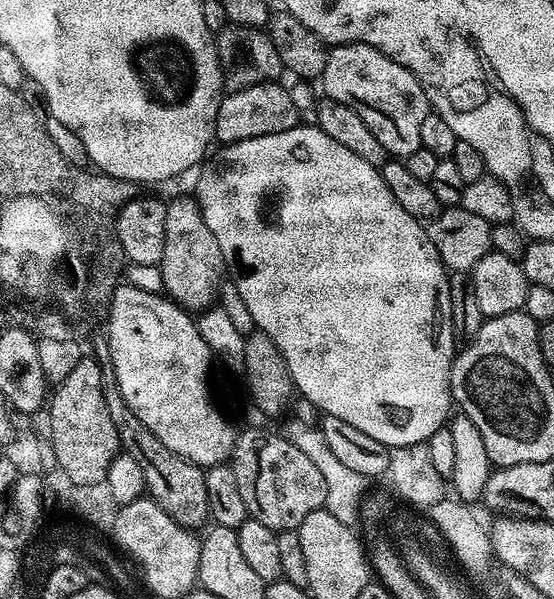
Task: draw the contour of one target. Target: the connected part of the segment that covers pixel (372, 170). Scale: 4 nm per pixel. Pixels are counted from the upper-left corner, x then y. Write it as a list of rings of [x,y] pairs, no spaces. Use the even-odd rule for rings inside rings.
[[[301,123],[294,126],[290,131],[278,131],[278,135],[258,135],[254,139],[234,141],[225,144],[221,149],[224,150],[212,162],[210,162],[211,160],[207,162],[194,196],[197,203],[200,204],[202,219],[206,219],[206,227],[210,227],[210,231],[214,231],[214,239],[218,239],[218,248],[222,251],[222,259],[224,260],[227,276],[236,285],[238,294],[242,295],[242,300],[246,303],[247,310],[253,316],[257,330],[270,335],[270,339],[274,339],[274,347],[278,347],[278,351],[282,355],[295,392],[301,398],[309,400],[323,416],[343,419],[345,423],[351,423],[353,427],[358,427],[358,431],[378,439],[378,443],[387,445],[392,449],[428,442],[430,435],[434,435],[434,431],[445,428],[446,422],[454,409],[452,399],[452,358],[456,356],[458,346],[455,343],[451,329],[450,283],[448,281],[450,273],[449,270],[445,269],[442,259],[434,247],[434,243],[430,243],[430,235],[427,228],[418,219],[414,219],[414,215],[407,213],[398,204],[398,199],[394,199],[394,195],[390,195],[390,187],[386,187],[384,174],[377,166],[366,163],[366,159],[358,159],[358,155],[354,155],[354,151],[350,151],[347,147],[342,147],[342,143],[337,143],[334,139],[330,139],[330,135],[326,135],[326,131],[322,131],[319,125],[315,123]]]

